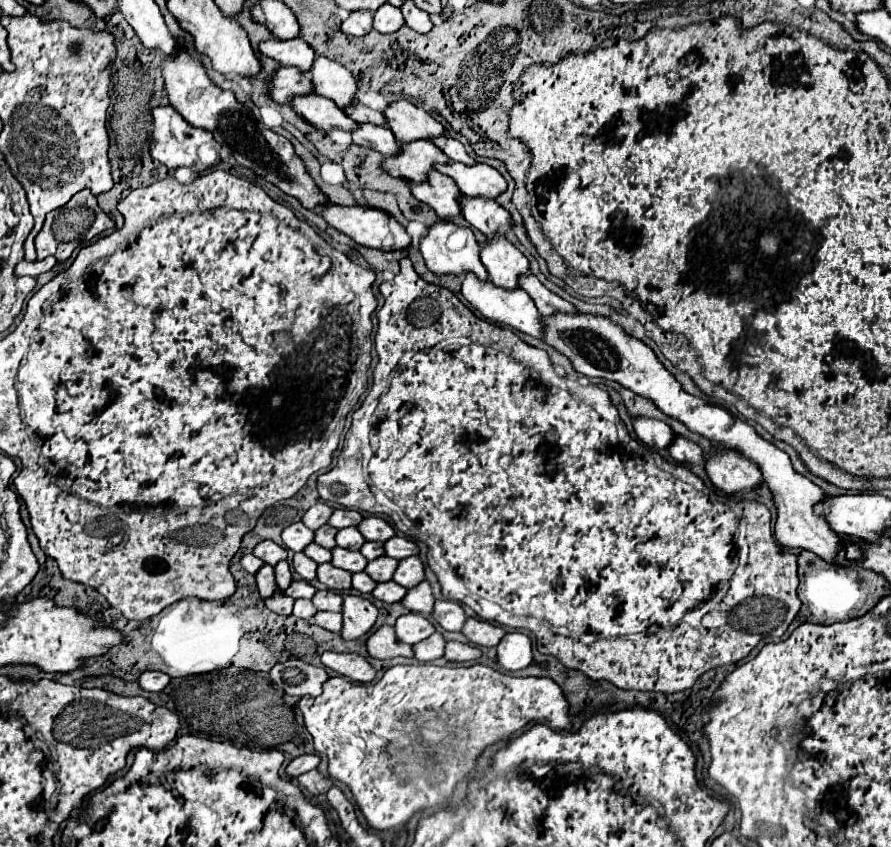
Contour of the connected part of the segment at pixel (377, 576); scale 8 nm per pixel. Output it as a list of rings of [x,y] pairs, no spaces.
[[[379,557],[377,561],[369,561],[365,573],[377,581],[377,583],[383,583],[383,581],[391,581],[393,579],[393,573],[397,569],[399,561],[393,559],[393,557]]]

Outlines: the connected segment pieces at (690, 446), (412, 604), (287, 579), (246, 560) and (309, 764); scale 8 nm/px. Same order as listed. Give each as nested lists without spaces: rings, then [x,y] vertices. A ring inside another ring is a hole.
[[[675,435],[675,439],[671,441],[671,445],[667,447],[669,449],[669,455],[677,461],[677,463],[703,463],[705,457],[703,457],[703,451],[697,443],[685,439],[683,435]]]
[[[423,581],[421,585],[413,587],[413,589],[407,593],[405,601],[401,601],[401,603],[403,603],[407,609],[411,609],[411,611],[415,611],[415,613],[421,613],[421,615],[433,613],[435,597],[433,597],[433,593],[431,593],[431,585],[429,585],[427,581]]]
[[[281,561],[275,565],[275,577],[277,577],[277,585],[285,591],[291,581],[293,581],[293,573],[291,573],[291,565],[287,561]]]
[[[247,553],[247,555],[241,557],[241,565],[243,565],[245,571],[249,571],[251,575],[255,575],[265,565],[265,561],[261,561],[259,557],[255,557],[253,553]]]
[[[301,755],[297,759],[293,759],[289,765],[287,765],[287,775],[289,777],[299,777],[311,769],[315,769],[317,765],[321,763],[321,757],[319,755]]]

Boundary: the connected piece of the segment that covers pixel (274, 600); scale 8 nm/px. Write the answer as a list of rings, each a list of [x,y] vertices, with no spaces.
[[[275,593],[273,597],[269,597],[269,599],[265,599],[265,605],[271,609],[271,611],[275,611],[275,613],[279,613],[279,615],[291,615],[291,611],[293,611],[293,597],[287,597],[287,595],[283,595],[283,593]]]

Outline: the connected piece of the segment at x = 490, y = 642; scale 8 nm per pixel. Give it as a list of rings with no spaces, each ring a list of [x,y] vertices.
[[[467,619],[465,627],[463,627],[463,635],[475,643],[475,645],[483,645],[483,647],[497,647],[499,641],[503,639],[505,631],[499,625],[487,623],[487,621],[479,621],[479,619]]]

